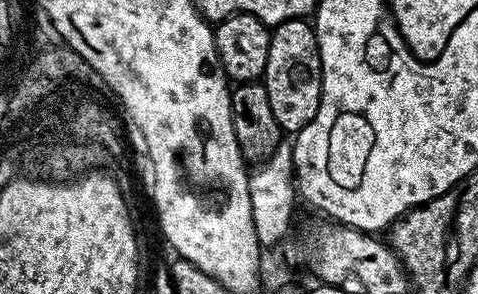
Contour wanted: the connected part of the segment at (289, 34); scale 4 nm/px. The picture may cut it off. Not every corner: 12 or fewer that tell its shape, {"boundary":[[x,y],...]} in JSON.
{"boundary":[[306,19],[272,27],[263,81],[282,131],[315,120],[317,37]]}

